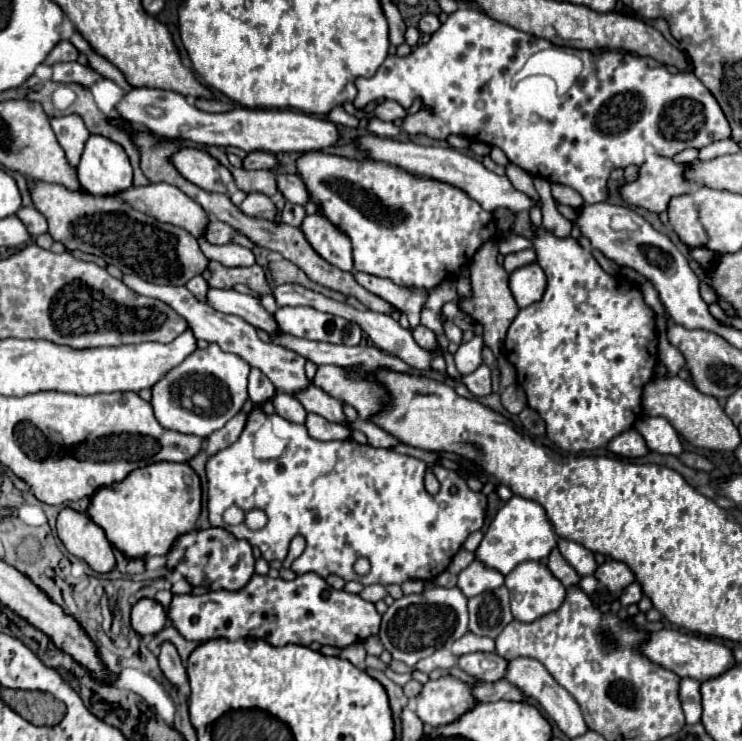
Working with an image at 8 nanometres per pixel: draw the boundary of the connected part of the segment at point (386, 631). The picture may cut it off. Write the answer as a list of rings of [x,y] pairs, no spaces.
[[[425,589],[421,595],[403,595],[383,615],[379,639],[395,661],[413,667],[449,641],[467,633],[467,599],[459,589]]]

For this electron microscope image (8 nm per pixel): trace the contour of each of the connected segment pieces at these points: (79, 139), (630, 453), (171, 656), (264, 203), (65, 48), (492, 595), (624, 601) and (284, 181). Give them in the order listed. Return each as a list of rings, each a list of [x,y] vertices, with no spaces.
[[[65,115],[51,119],[51,127],[57,135],[59,145],[65,151],[65,157],[73,169],[77,169],[77,161],[81,161],[81,153],[85,149],[85,141],[89,139],[89,131],[85,129],[79,115]]]
[[[627,429],[625,433],[619,433],[617,437],[613,437],[607,445],[607,449],[615,455],[621,455],[621,457],[629,457],[629,459],[635,459],[635,457],[643,457],[649,449],[643,441],[643,437],[635,431],[635,429]]]
[[[163,643],[159,647],[159,667],[163,671],[163,675],[171,681],[171,685],[183,685],[187,683],[187,671],[185,665],[179,659],[177,649],[171,643]]]
[[[251,193],[245,197],[245,201],[239,205],[239,209],[247,215],[247,217],[265,217],[265,219],[273,219],[275,217],[275,205],[273,201],[263,195],[263,193]]]
[[[61,41],[55,45],[55,49],[47,55],[45,59],[45,65],[55,65],[55,63],[61,63],[61,61],[75,61],[79,55],[79,51],[69,43],[69,41]]]
[[[497,587],[469,599],[469,631],[475,635],[497,637],[513,621],[509,609],[509,591]]]
[[[633,581],[631,585],[627,585],[627,587],[621,591],[619,603],[621,603],[623,607],[627,607],[627,605],[633,605],[633,603],[639,603],[641,597],[643,597],[643,593],[641,593],[641,585],[639,585],[637,581]]]
[[[279,173],[277,175],[277,189],[285,195],[287,201],[291,203],[307,203],[309,201],[309,193],[301,181],[299,175],[293,175],[293,173]]]

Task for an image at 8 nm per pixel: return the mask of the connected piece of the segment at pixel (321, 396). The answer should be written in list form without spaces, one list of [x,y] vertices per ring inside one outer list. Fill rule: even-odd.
[[[313,383],[309,385],[309,389],[301,389],[301,393],[295,393],[295,397],[309,413],[317,413],[317,415],[325,417],[327,421],[335,421],[335,423],[347,425],[347,419],[343,415],[341,403],[337,399],[329,397],[325,391],[317,389]]]

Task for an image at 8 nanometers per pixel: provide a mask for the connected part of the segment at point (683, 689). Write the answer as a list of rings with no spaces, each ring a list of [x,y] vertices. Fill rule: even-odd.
[[[681,679],[681,683],[679,683],[679,699],[681,699],[681,709],[685,713],[685,721],[689,725],[699,723],[699,719],[701,719],[699,681],[695,681],[695,679]]]

